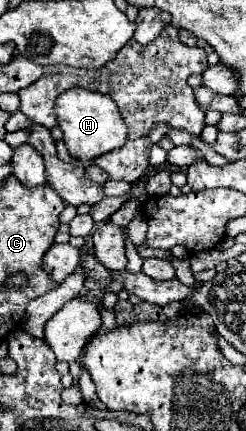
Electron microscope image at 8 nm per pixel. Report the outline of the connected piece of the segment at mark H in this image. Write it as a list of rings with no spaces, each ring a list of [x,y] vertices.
[[[84,88],[68,90],[58,98],[56,116],[58,116],[58,126],[64,132],[64,144],[68,146],[70,156],[80,160],[84,168],[94,166],[94,158],[120,148],[128,138],[128,128],[116,102],[100,92],[90,92]]]

